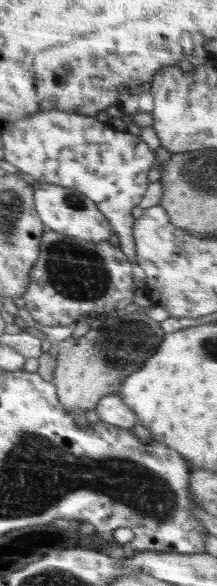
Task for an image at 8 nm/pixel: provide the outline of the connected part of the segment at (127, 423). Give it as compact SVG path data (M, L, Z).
M118 393L102 397L94 409L104 424L112 425L114 428L130 431L135 424L139 423L133 409L129 409L123 403Z

